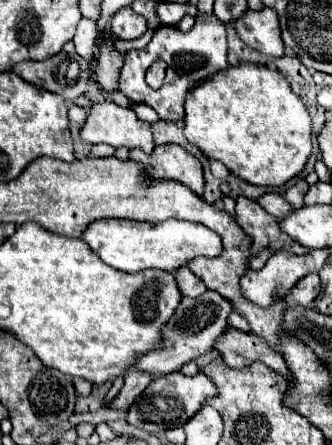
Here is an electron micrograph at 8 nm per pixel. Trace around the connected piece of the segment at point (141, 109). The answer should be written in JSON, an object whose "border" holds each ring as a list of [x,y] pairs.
{"border":[[[132,104],[130,108],[132,108],[134,112],[138,112],[138,114],[142,116],[142,120],[146,120],[146,122],[158,122],[158,120],[160,120],[160,116],[156,114],[156,110],[150,108],[148,104]]]}

